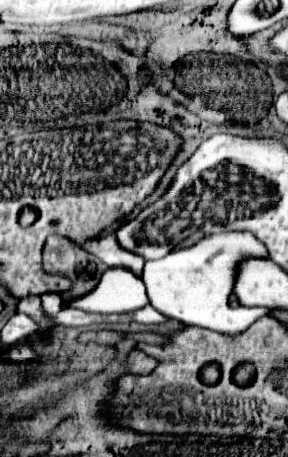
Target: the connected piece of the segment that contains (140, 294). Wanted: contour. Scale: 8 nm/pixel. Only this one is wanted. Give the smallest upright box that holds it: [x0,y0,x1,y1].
[69,268,149,314]

